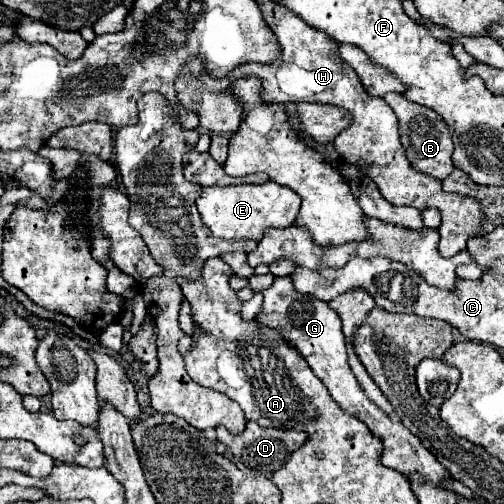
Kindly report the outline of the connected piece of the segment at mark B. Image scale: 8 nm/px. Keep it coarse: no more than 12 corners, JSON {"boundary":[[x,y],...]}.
{"boundary":[[390,92],[410,164],[438,180],[454,170],[448,124]]}

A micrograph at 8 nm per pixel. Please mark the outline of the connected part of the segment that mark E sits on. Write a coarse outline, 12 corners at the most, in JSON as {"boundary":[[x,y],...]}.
{"boundary":[[276,182],[210,186],[196,200],[216,238],[288,228],[300,196]]}

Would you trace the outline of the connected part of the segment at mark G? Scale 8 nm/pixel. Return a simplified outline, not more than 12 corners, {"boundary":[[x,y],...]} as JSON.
{"boundary":[[294,292],[264,294],[262,326],[280,332],[344,412],[384,444],[380,462],[440,488],[450,472],[366,396],[348,366],[340,318]]}

